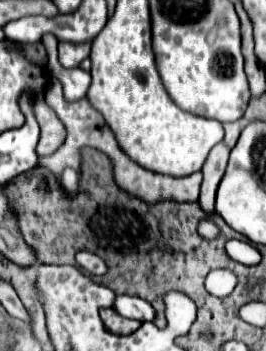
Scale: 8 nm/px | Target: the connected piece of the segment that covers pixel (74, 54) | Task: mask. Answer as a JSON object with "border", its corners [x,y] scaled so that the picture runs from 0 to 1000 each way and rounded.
{"border":[[[342,114],[335,120],[305,120],[305,125],[274,125],[274,120],[222,117],[222,177],[244,194],[282,194],[305,182],[305,171],[320,171],[342,148]]]}

